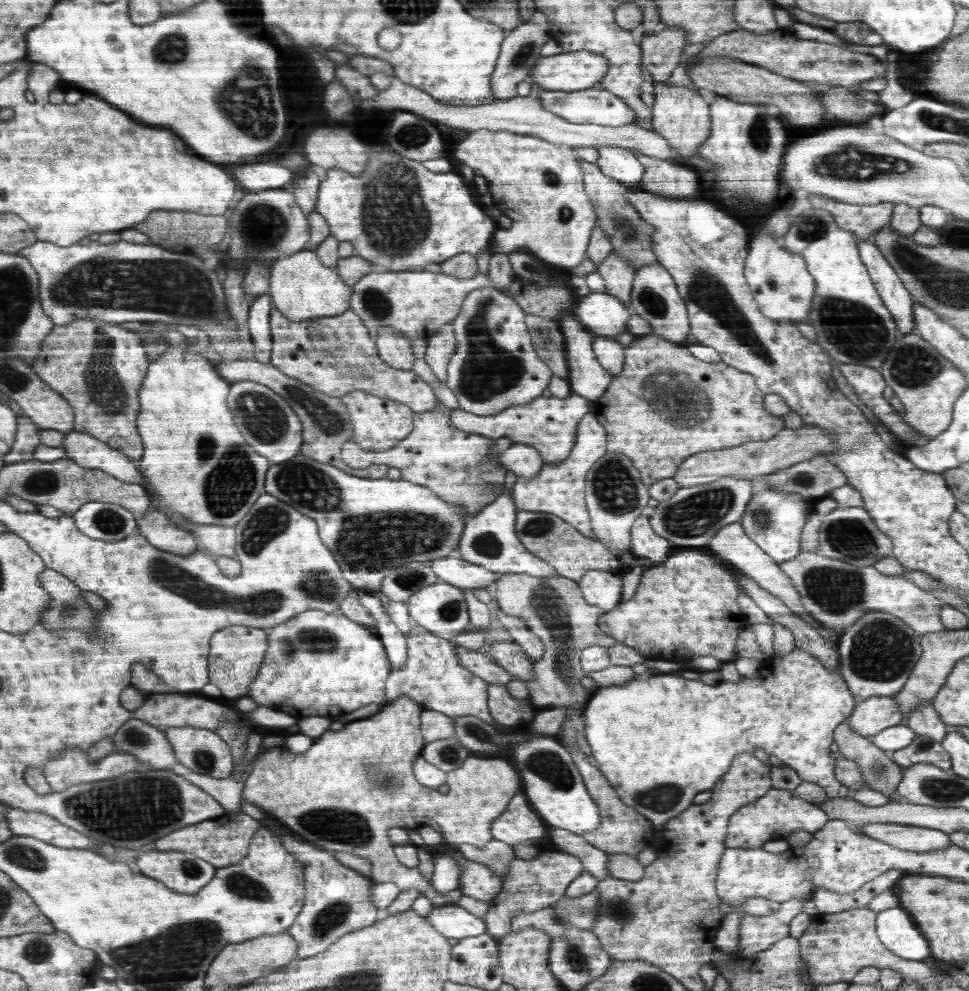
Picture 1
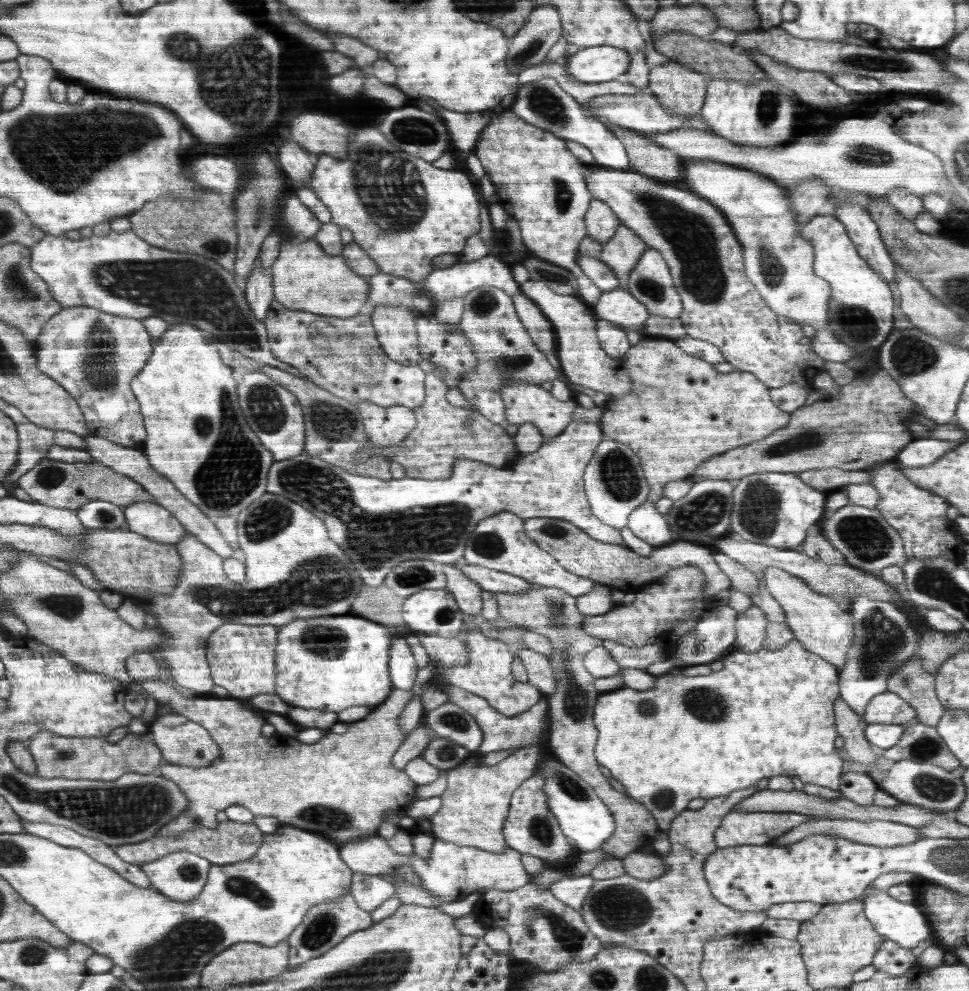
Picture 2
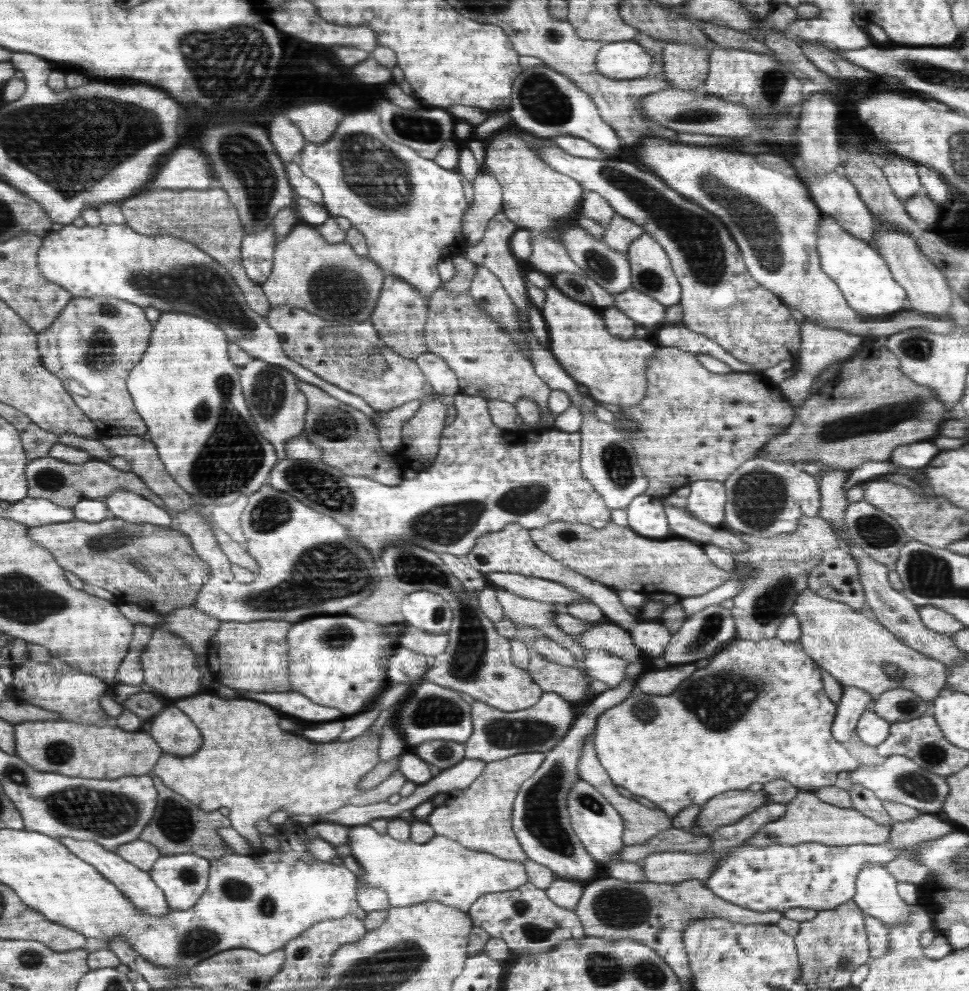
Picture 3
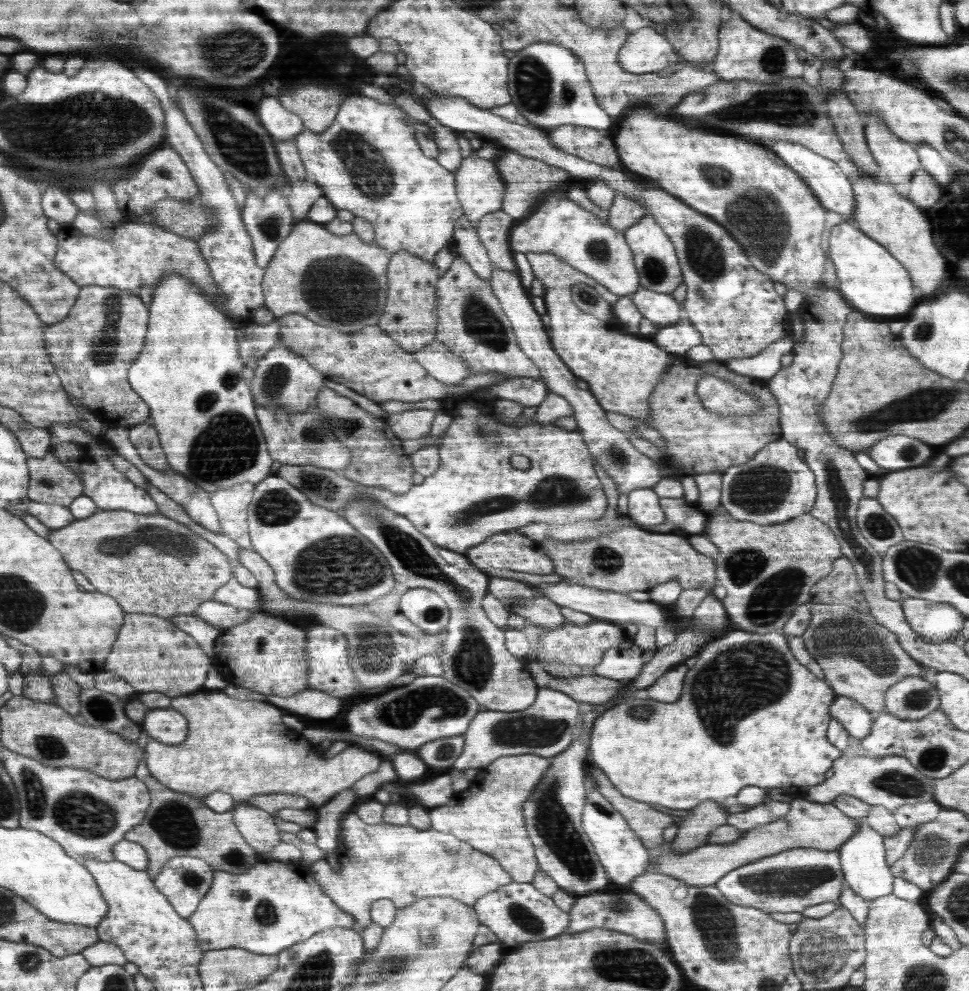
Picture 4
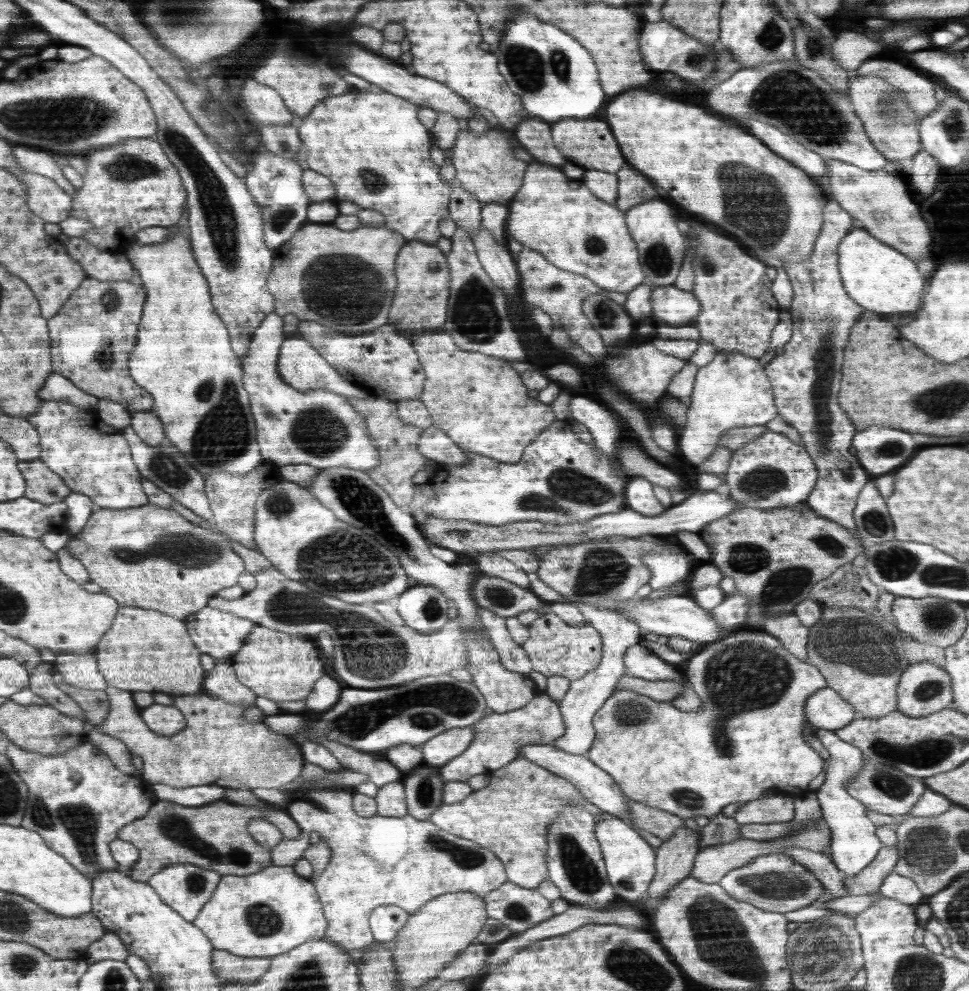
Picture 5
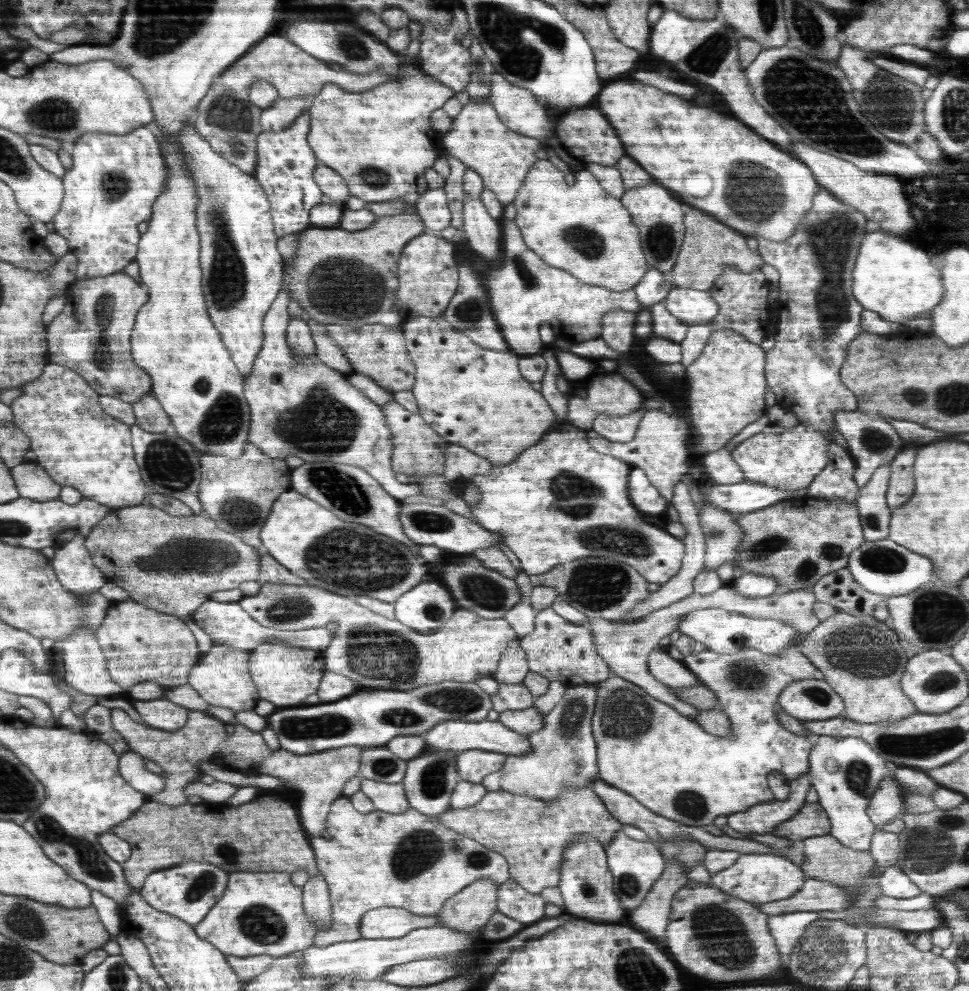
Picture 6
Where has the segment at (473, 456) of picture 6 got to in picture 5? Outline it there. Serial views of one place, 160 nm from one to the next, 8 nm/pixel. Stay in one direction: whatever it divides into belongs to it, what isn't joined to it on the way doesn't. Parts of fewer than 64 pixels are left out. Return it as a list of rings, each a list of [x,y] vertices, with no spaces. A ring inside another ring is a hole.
[[[434,424],[426,428],[420,436],[419,451],[439,464],[460,466],[468,463],[464,450],[460,449],[452,439],[448,439],[446,433],[436,428]]]

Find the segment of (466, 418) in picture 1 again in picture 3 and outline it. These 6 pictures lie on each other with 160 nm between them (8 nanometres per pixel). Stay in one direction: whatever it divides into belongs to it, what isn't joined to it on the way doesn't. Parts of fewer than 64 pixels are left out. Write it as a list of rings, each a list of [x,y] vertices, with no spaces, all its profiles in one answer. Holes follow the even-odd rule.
[[[444,283],[428,300],[428,313],[424,326],[424,342],[428,351],[441,356],[459,378],[459,393],[500,399],[515,406],[524,397],[531,398],[544,417],[543,430],[553,428],[554,418],[549,412],[551,388],[536,374],[535,366],[516,348],[512,338],[488,318],[472,300],[470,291],[462,296],[450,296]]]

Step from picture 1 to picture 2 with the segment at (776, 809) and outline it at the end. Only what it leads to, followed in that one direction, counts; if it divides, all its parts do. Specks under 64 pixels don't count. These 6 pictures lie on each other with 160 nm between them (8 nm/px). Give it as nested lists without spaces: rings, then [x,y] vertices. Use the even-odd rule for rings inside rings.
[[[732,811],[717,828],[714,842],[718,849],[743,845],[767,845],[789,828],[808,822],[808,816],[796,812]]]

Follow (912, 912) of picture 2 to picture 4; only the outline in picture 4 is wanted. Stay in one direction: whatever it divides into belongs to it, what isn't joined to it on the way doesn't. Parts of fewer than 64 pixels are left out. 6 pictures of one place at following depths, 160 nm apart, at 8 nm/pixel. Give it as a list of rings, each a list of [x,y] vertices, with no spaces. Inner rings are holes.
[[[864,818],[855,835],[837,849],[840,853],[839,865],[843,870],[845,883],[856,895],[867,901],[889,895],[893,889],[895,876],[892,876],[890,866],[886,862],[884,837],[869,827]]]

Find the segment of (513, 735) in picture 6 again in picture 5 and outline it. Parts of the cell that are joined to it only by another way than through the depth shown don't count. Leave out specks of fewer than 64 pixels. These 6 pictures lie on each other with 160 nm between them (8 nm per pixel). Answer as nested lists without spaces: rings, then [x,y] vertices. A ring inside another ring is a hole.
[[[472,726],[444,731],[420,745],[424,763],[442,768],[452,759],[462,755],[474,740],[475,732]],[[531,744],[519,752],[518,758],[520,756],[526,760],[535,761],[536,764],[543,765],[544,768],[550,769],[568,780],[578,790],[581,797],[594,804],[600,811],[628,821],[630,808],[628,808],[627,798],[617,787],[614,780],[604,770],[598,768],[587,755],[568,754],[555,748],[553,744]]]

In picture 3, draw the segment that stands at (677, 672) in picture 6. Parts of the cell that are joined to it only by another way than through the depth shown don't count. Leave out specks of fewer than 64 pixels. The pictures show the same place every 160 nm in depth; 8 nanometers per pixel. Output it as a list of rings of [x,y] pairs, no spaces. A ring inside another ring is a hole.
[[[589,650],[583,658],[585,672],[592,679],[602,680],[610,687],[618,686],[625,678],[628,662],[604,650]]]

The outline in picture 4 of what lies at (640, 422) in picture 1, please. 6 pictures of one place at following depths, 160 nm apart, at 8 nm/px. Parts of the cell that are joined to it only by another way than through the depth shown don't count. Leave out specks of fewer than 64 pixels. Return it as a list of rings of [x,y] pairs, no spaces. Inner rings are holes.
[[[680,354],[650,395],[648,402],[651,413],[644,420],[653,431],[658,432],[660,440],[664,440],[665,450],[660,450],[663,453],[662,461],[656,463],[663,470],[663,478],[679,480],[681,476],[694,476],[701,472],[724,472],[733,464],[750,460],[766,444],[780,440],[779,406],[767,387],[767,381],[737,374],[721,362],[700,363]],[[702,376],[714,376],[734,383],[761,402],[759,410],[744,416],[719,416],[710,412],[696,394],[697,383]]]

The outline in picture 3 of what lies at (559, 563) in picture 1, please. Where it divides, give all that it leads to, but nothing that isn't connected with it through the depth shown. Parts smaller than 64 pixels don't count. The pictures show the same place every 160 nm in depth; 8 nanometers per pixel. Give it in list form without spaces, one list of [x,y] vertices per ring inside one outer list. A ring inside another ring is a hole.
[[[556,520],[543,527],[529,529],[529,533],[539,549],[562,562],[564,566],[614,589],[635,590],[643,595],[651,595],[656,590],[666,590],[683,598],[702,596],[714,588],[728,585],[732,578],[730,572],[712,564],[701,545],[695,541],[684,540],[678,536],[672,536],[676,540],[653,539],[639,535],[629,527],[619,526],[614,521],[608,521],[602,528],[595,529],[589,524]]]

